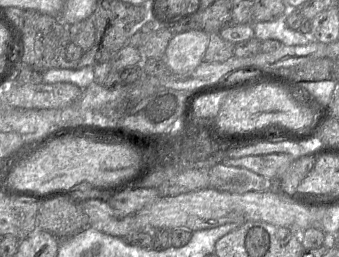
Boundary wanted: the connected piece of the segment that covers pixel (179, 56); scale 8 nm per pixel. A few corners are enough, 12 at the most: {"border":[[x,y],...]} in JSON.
{"border":[[175,34],[164,60],[172,74],[202,62],[210,34]]}

